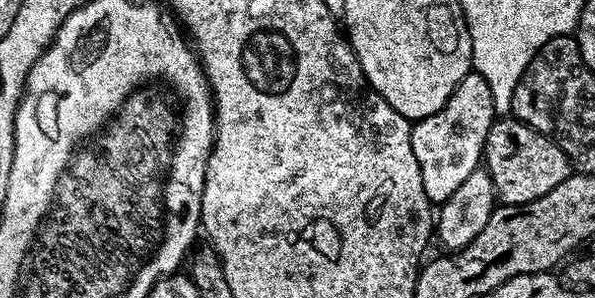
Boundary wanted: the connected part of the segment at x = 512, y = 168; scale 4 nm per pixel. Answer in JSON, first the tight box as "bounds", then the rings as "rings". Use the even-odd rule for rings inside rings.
{"bounds":[482,119,573,205],"rings":[[[514,119],[492,121],[491,130],[483,148],[482,164],[493,179],[496,198],[505,205],[524,205],[533,199],[541,199],[541,195],[549,195],[549,191],[553,191],[557,183],[565,183],[565,179],[573,172],[571,160],[565,155],[565,151],[561,151],[561,147],[557,147],[555,141],[549,140],[544,133],[538,133],[524,121]]]}

